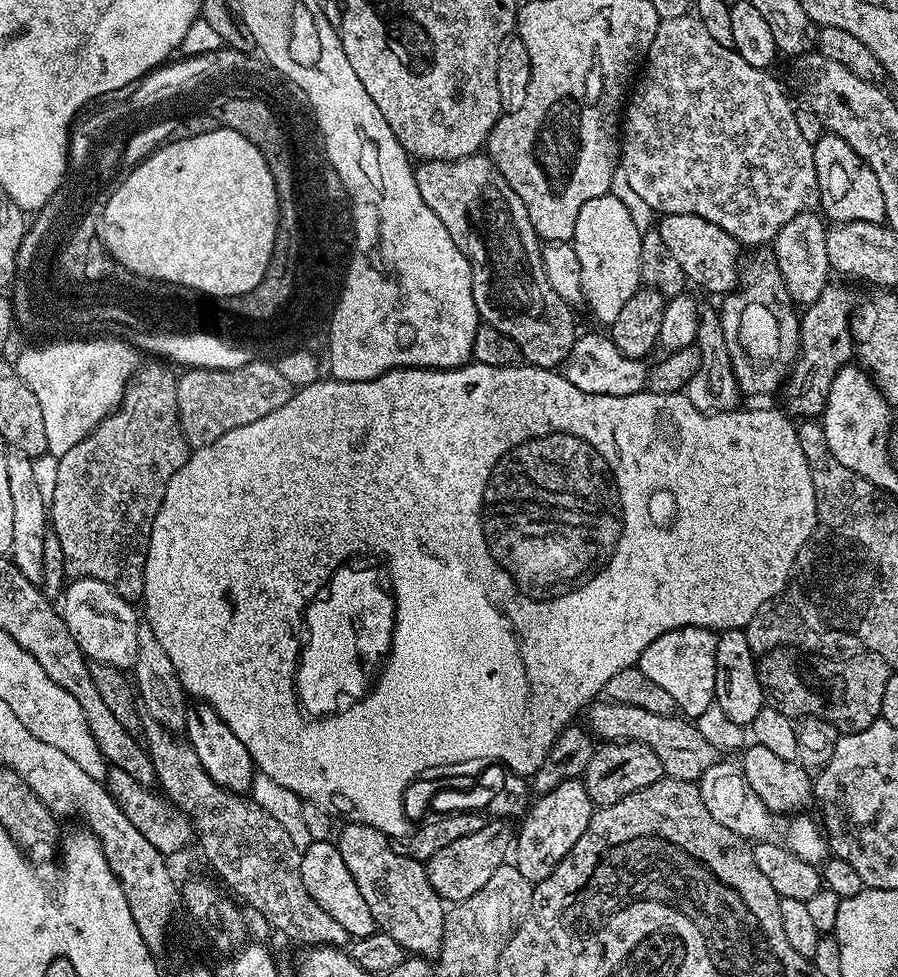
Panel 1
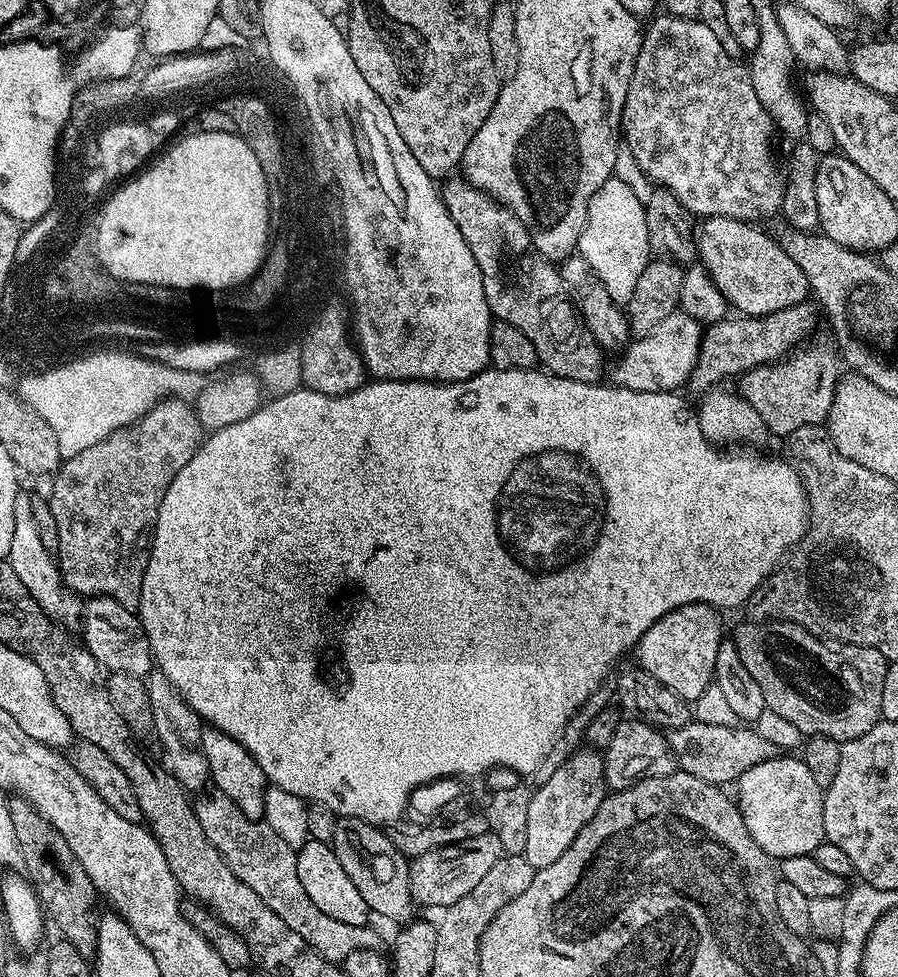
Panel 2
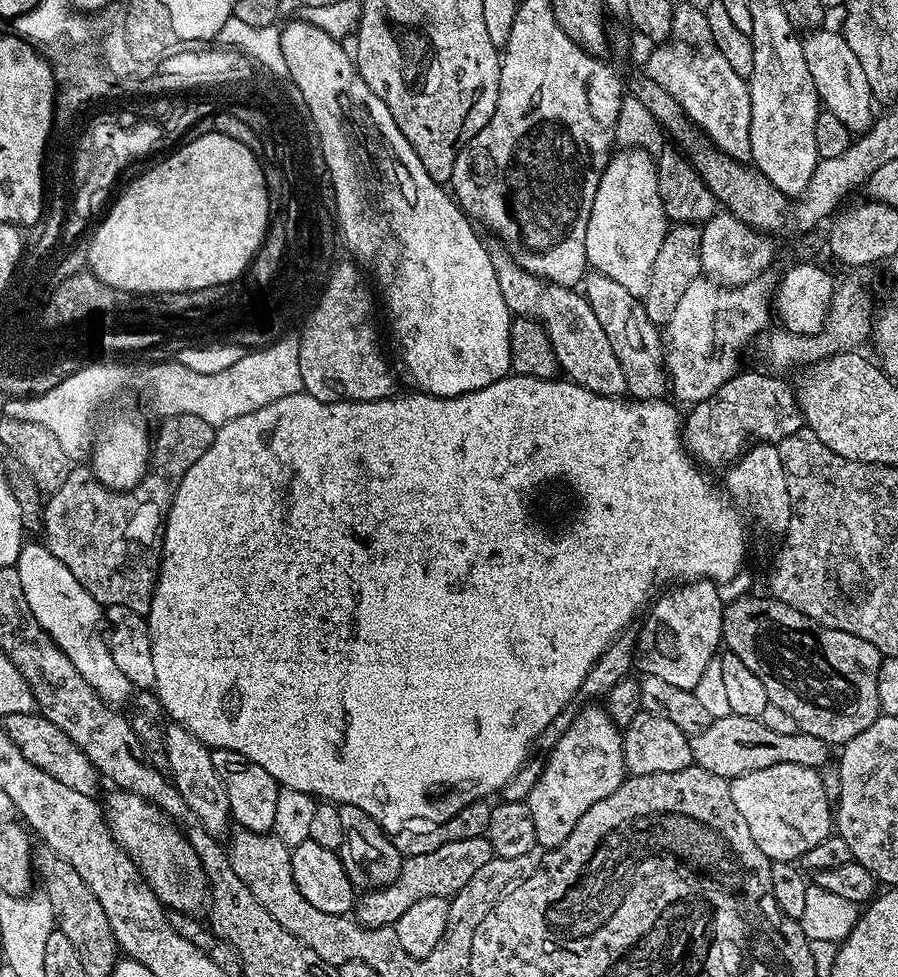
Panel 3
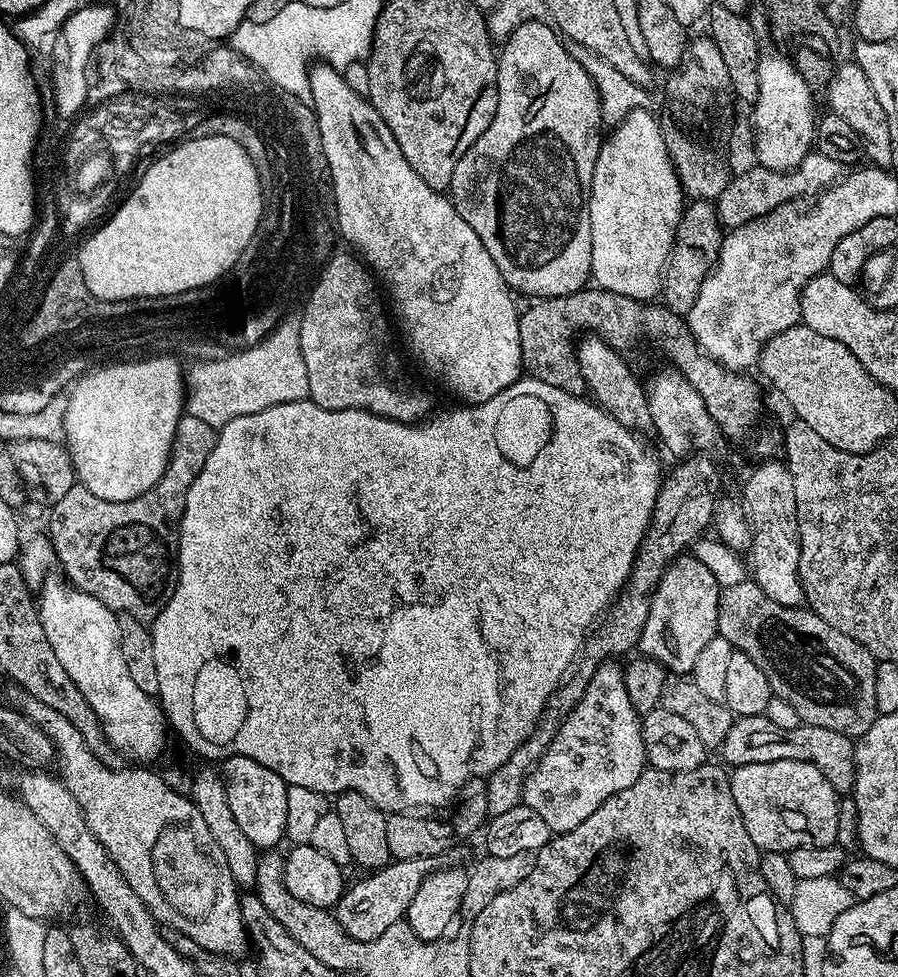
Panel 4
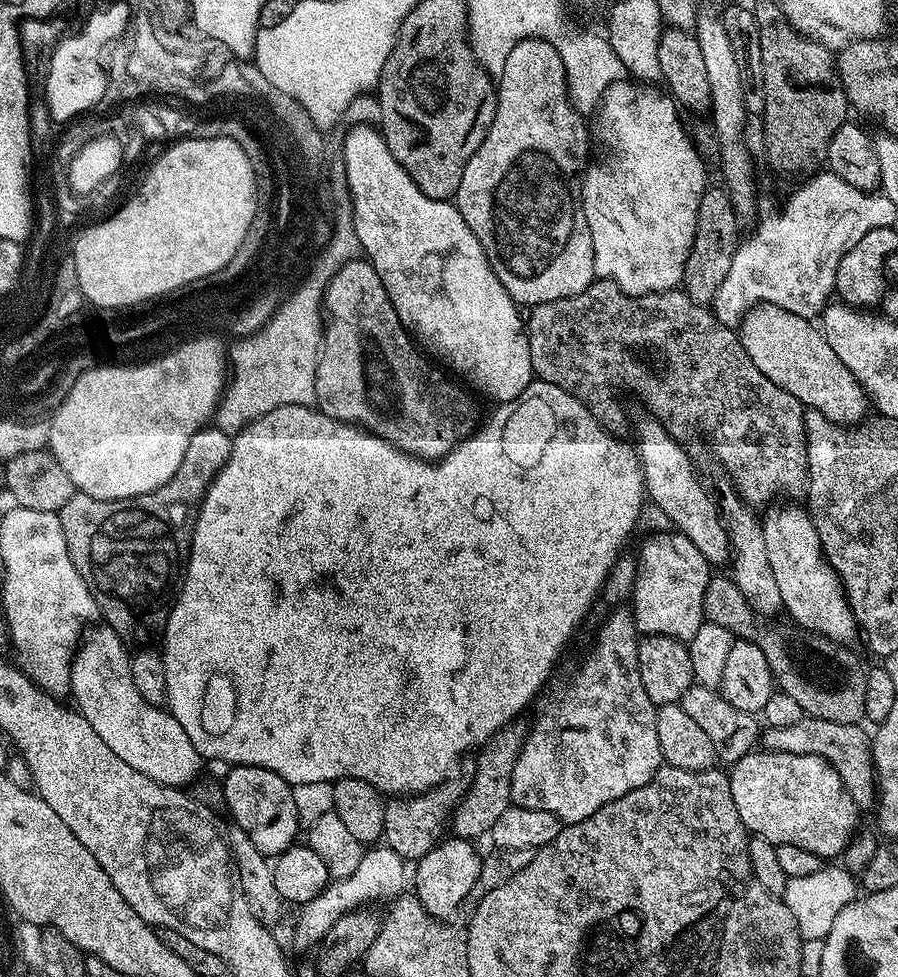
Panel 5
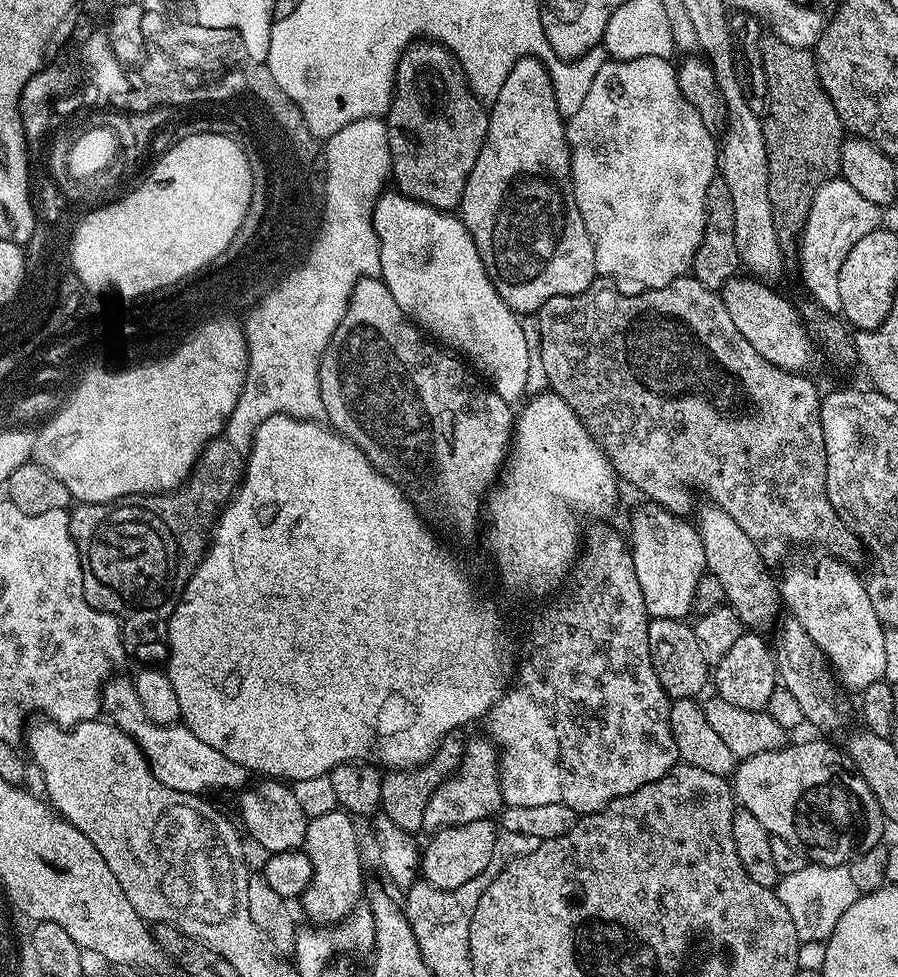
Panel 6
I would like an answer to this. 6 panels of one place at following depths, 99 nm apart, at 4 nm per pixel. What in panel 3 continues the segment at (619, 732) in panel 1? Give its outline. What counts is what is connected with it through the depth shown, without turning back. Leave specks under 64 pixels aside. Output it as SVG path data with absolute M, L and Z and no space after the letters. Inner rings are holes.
M754 716L718 718L708 724L706 730L691 737L691 741L695 767L710 770L710 774L718 774L729 782L747 772L766 770L766 766L793 764L819 770L830 760L830 745L822 742L822 738L814 738L814 734L799 730L794 734L777 734Z

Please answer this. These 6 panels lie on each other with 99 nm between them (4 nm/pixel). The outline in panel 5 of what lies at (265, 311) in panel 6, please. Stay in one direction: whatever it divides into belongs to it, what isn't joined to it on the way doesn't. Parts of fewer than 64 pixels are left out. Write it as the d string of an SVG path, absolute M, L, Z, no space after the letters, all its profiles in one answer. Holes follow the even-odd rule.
M342 218L339 225L339 233L335 243L332 244L331 251L328 251L326 258L322 261L321 269L311 280L304 292L297 292L289 295L287 299L279 305L277 312L257 330L253 336L245 335L237 339L236 344L230 348L230 375L226 380L224 394L220 398L220 403L216 409L214 417L215 427L229 434L241 432L245 426L252 424L262 414L270 414L278 406L290 406L291 404L306 404L309 406L316 403L316 364L320 361L320 345L322 339L317 335L317 308L316 302L319 300L319 291L324 277L332 272L335 264L339 264L347 256L352 256L353 249L356 249L358 238L349 231L349 219Z

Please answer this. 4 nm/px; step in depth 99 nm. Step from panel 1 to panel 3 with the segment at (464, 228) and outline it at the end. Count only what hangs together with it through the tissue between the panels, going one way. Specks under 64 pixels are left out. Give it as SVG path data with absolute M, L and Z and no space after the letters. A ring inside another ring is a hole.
M489 247L487 251L506 306L512 311L513 317L527 316L529 320L539 320L543 324L559 371L573 384L594 394L623 397L628 392L626 374L622 374L622 365L610 347L606 330L602 330L602 322L598 322L594 310L590 310L590 302L579 291L552 284L549 280L522 270L507 248L495 247Z

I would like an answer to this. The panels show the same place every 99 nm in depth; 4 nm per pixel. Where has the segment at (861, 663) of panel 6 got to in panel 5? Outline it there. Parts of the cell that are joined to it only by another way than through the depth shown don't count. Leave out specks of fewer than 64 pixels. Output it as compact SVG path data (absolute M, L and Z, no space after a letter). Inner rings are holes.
M780 502L763 513L764 537L766 538L766 555L770 558L770 570L774 570L774 578L778 582L778 590L782 593L783 611L789 612L791 619L799 627L808 628L812 632L822 634L837 644L851 645L852 639L857 639L856 616L852 607L848 605L848 597L844 595L844 588L837 578L835 570L828 565L824 557L824 547L820 544L818 532L812 524L812 517L796 502Z

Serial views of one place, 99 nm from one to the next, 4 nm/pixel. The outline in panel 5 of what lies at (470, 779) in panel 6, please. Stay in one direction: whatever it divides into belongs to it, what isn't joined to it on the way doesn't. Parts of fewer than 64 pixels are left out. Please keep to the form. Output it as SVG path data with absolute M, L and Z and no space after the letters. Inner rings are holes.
M509 726L503 732L497 732L487 744L479 749L476 756L476 773L474 774L474 782L469 792L460 799L460 804L453 810L450 817L450 832L453 837L461 840L475 841L476 836L487 837L492 831L494 822L498 822L498 818L506 811L507 808L513 807L512 802L512 779L514 778L514 762L518 762L518 754L520 747L524 744L526 735L525 729L517 726Z

